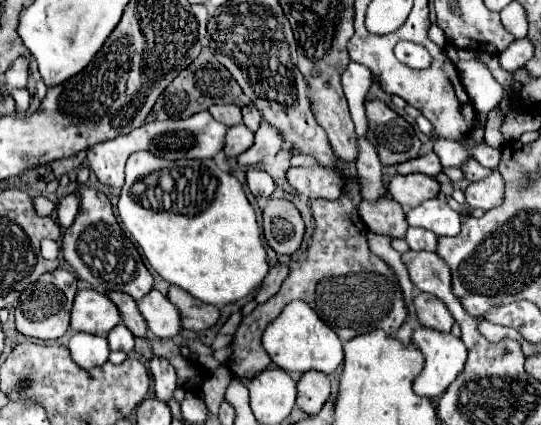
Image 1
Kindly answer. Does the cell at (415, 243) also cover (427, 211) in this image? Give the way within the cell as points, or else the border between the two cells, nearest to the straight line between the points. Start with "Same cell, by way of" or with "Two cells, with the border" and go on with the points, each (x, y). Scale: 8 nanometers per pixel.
Two cells, with the border (409, 227), (425, 228), (426, 230), (431, 230), (432, 232), (434, 232), (434, 234), (437, 234), (439, 237)

